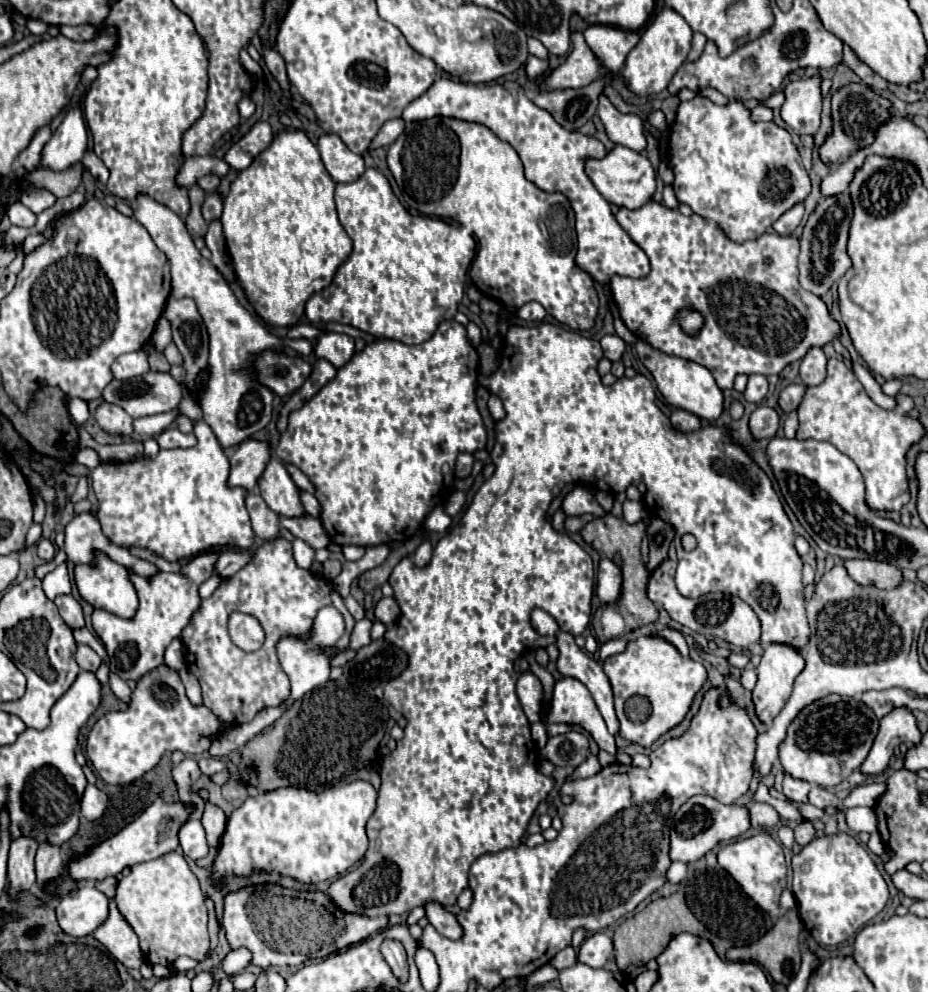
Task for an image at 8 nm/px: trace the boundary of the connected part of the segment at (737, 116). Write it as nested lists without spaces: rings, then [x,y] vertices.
[[[706,98],[680,102],[668,138],[668,162],[674,172],[672,188],[678,202],[688,204],[694,214],[722,228],[722,232],[738,244],[762,236],[778,216],[788,212],[794,204],[802,204],[810,194],[810,176],[802,166],[790,132],[774,122],[754,122],[750,110],[740,100],[728,102],[726,106],[716,106]]]

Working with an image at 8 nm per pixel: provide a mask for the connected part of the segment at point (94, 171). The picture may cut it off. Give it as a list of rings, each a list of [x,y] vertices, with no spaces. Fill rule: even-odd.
[[[88,150],[88,152],[84,154],[82,166],[84,166],[84,170],[88,170],[98,182],[102,182],[102,184],[108,182],[108,168],[102,164],[102,160],[100,160],[92,150]]]

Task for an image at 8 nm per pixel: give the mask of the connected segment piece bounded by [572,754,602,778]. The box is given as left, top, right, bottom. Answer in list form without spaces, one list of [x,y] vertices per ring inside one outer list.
[[[590,754],[578,768],[576,768],[576,772],[572,774],[574,778],[586,778],[586,776],[594,776],[594,774],[598,774],[600,772],[600,762],[598,762],[598,758],[594,756],[594,754]]]

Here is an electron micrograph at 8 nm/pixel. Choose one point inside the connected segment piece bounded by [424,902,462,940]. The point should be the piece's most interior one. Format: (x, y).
(445, 922)

